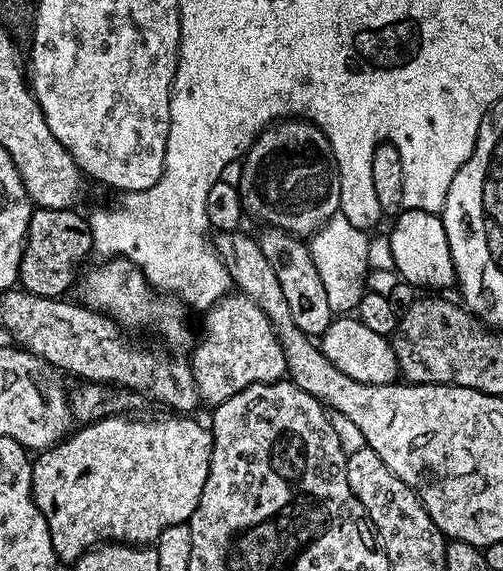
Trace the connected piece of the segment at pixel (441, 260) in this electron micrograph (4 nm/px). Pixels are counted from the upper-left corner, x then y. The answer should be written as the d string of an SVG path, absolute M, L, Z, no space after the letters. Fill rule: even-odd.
M407 207L394 221L395 226L391 229L390 264L400 278L423 291L447 291L443 289L449 288L450 285L452 288L456 284L455 268L442 216Z

